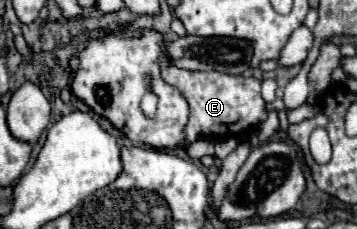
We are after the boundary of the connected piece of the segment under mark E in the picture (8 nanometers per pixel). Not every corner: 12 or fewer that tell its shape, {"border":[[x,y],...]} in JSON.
{"border":[[164,67],[188,99],[188,143],[266,121],[260,81]]}

